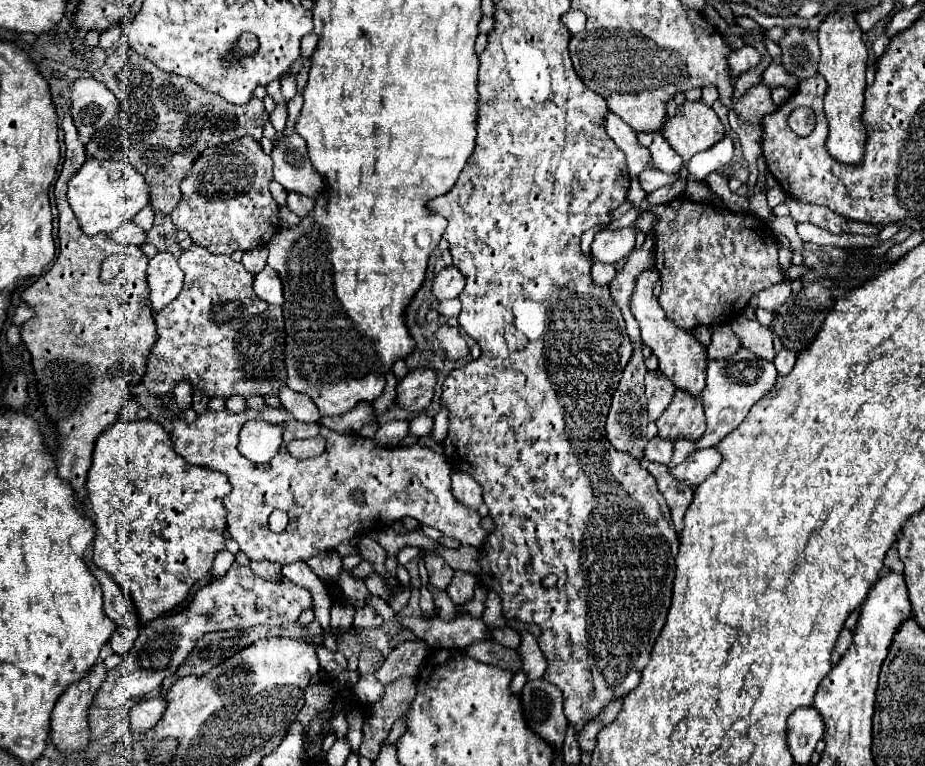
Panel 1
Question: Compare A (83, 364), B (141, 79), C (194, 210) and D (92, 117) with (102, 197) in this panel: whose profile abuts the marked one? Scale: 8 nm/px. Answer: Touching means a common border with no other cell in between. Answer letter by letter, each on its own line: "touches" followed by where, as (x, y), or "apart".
A: touches (74, 212)
B: touches (134, 168)
C: apart
D: apart

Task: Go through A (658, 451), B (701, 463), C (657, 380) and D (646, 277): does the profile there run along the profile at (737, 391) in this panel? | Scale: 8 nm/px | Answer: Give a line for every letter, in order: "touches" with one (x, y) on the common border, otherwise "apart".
A: touches (672, 454)
B: touches (690, 454)
C: apart
D: touches (705, 378)

